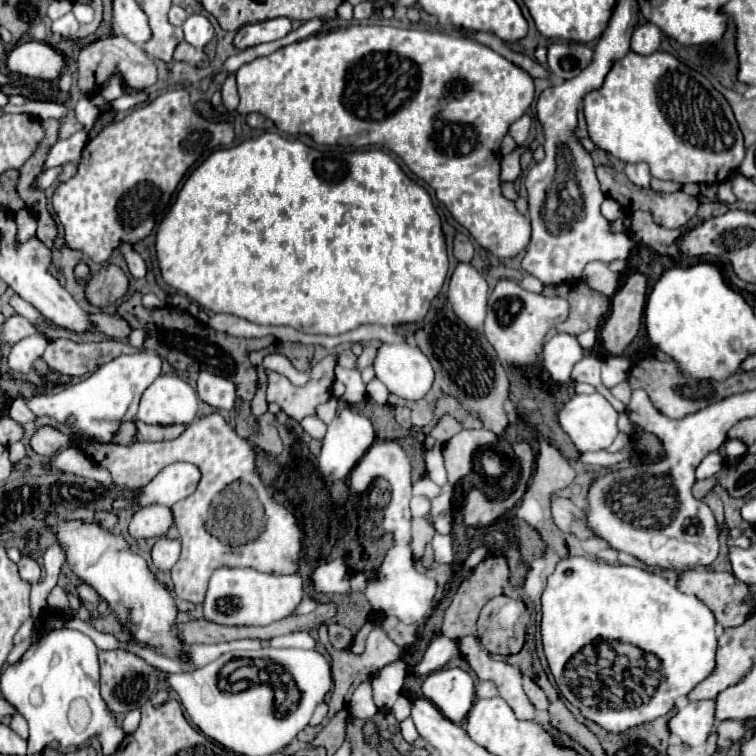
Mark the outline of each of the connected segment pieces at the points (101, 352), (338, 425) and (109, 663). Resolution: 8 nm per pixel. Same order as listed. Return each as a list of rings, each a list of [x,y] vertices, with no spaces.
[[[73,339],[51,341],[43,353],[45,363],[67,377],[83,377],[93,373],[97,367],[113,361],[119,355],[135,353],[139,349],[121,341],[97,341],[97,343],[77,343]]]
[[[339,399],[337,415],[329,423],[327,435],[323,439],[323,449],[321,449],[321,455],[319,455],[319,469],[323,471],[323,475],[329,475],[331,479],[345,479],[349,475],[349,471],[353,469],[353,465],[371,447],[373,441],[375,441],[375,431],[373,431],[373,425],[369,423],[369,419],[351,411],[349,403]]]
[[[127,649],[99,651],[99,665],[101,665],[101,695],[113,713],[129,713],[133,709],[139,709],[145,701],[151,699],[159,683],[165,681],[169,675],[149,665],[147,661],[143,661],[141,657],[137,657]]]

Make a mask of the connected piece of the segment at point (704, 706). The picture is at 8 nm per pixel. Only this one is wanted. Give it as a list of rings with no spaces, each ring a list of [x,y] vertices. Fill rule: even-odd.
[[[691,701],[671,717],[667,727],[673,737],[679,737],[681,743],[703,745],[713,729],[713,711],[713,701]]]

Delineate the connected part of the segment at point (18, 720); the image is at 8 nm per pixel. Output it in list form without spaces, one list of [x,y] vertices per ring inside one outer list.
[[[15,713],[13,717],[11,717],[11,723],[9,723],[9,727],[17,733],[17,735],[21,735],[23,739],[27,739],[27,721],[23,719],[23,715],[19,715],[19,713]]]

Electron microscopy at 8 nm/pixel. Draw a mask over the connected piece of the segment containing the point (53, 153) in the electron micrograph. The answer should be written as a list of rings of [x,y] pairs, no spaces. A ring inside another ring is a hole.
[[[85,131],[75,133],[71,139],[57,141],[55,147],[49,151],[43,169],[55,167],[55,165],[63,165],[63,163],[67,163],[67,161],[73,161],[73,163],[79,161],[85,143],[87,143],[87,133],[85,133]]]

